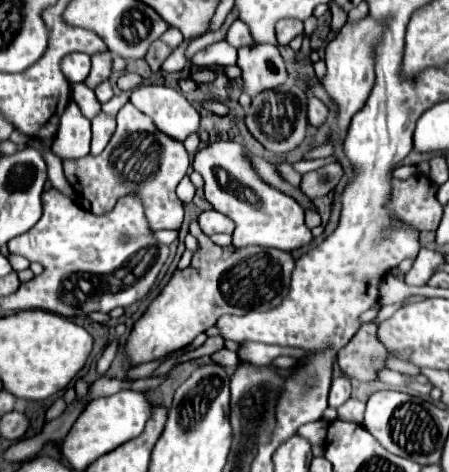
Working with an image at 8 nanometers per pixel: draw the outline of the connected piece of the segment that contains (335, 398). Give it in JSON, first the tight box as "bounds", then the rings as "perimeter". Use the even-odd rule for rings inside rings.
{"bounds":[328,376,352,408],"perimeter":[[[338,376],[334,378],[334,384],[330,388],[330,398],[328,398],[328,404],[332,408],[340,408],[352,394],[352,386],[350,386],[350,380],[346,376]]]}

